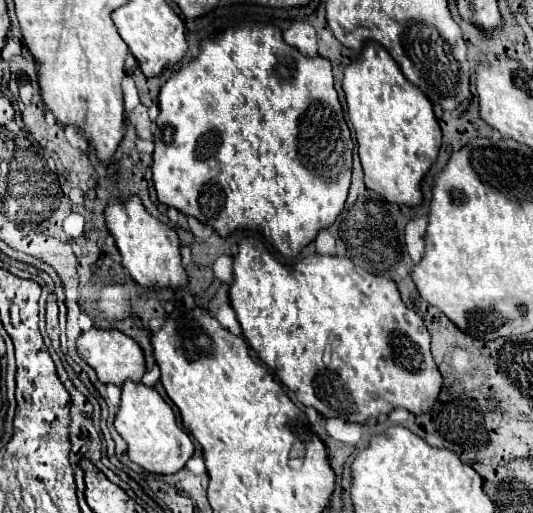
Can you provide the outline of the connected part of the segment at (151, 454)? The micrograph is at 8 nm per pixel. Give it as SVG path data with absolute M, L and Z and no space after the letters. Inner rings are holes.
M126 381L122 385L122 403L114 427L128 443L130 461L150 473L176 473L194 453L194 445L190 437L178 427L172 407L158 395L154 387L146 387L142 383Z

